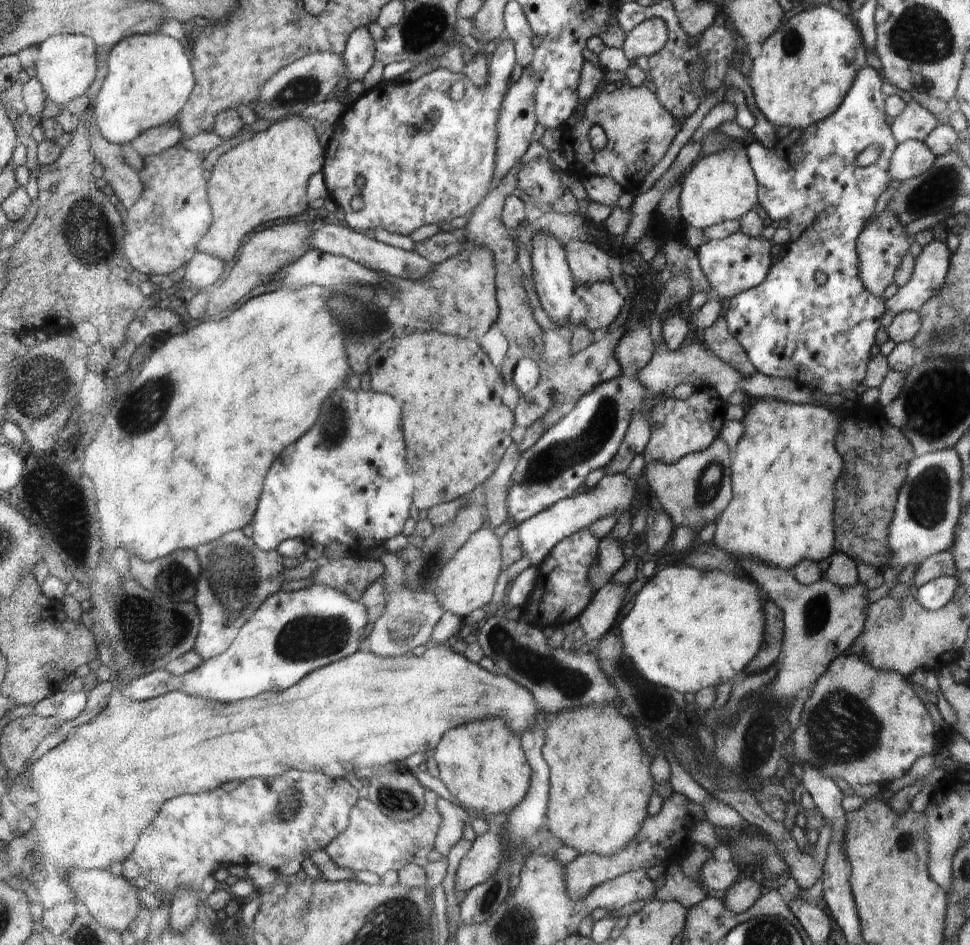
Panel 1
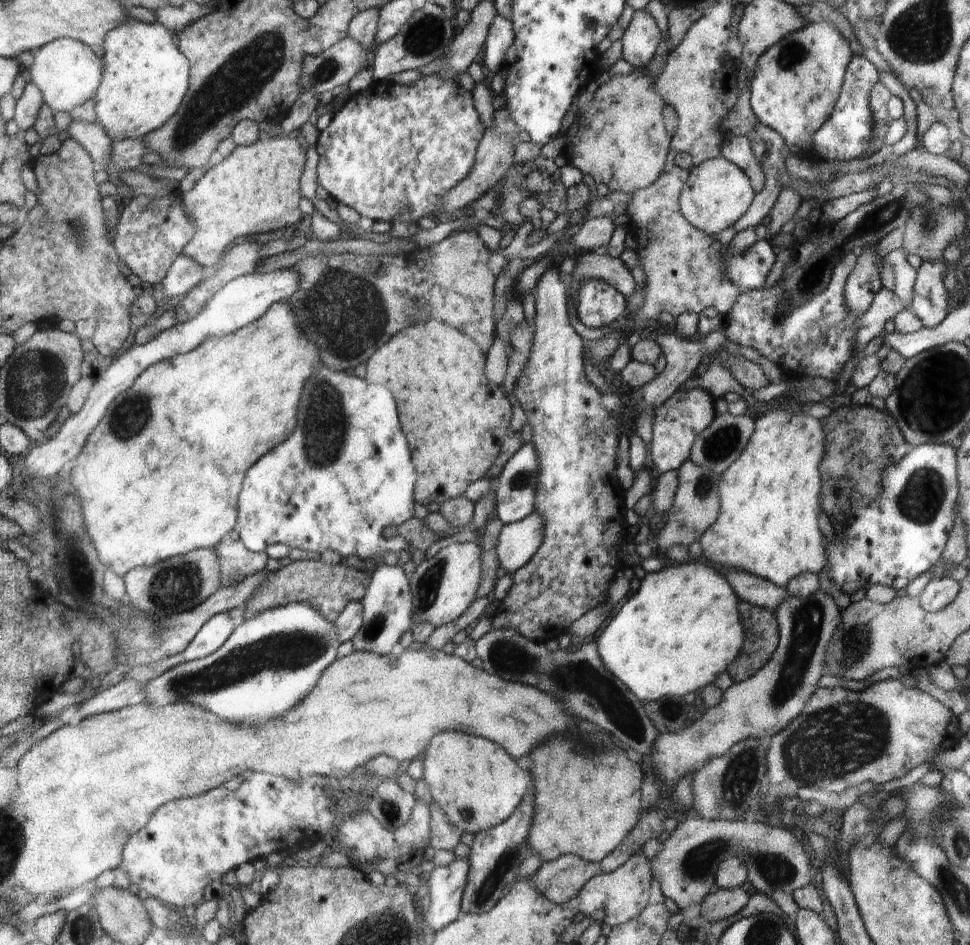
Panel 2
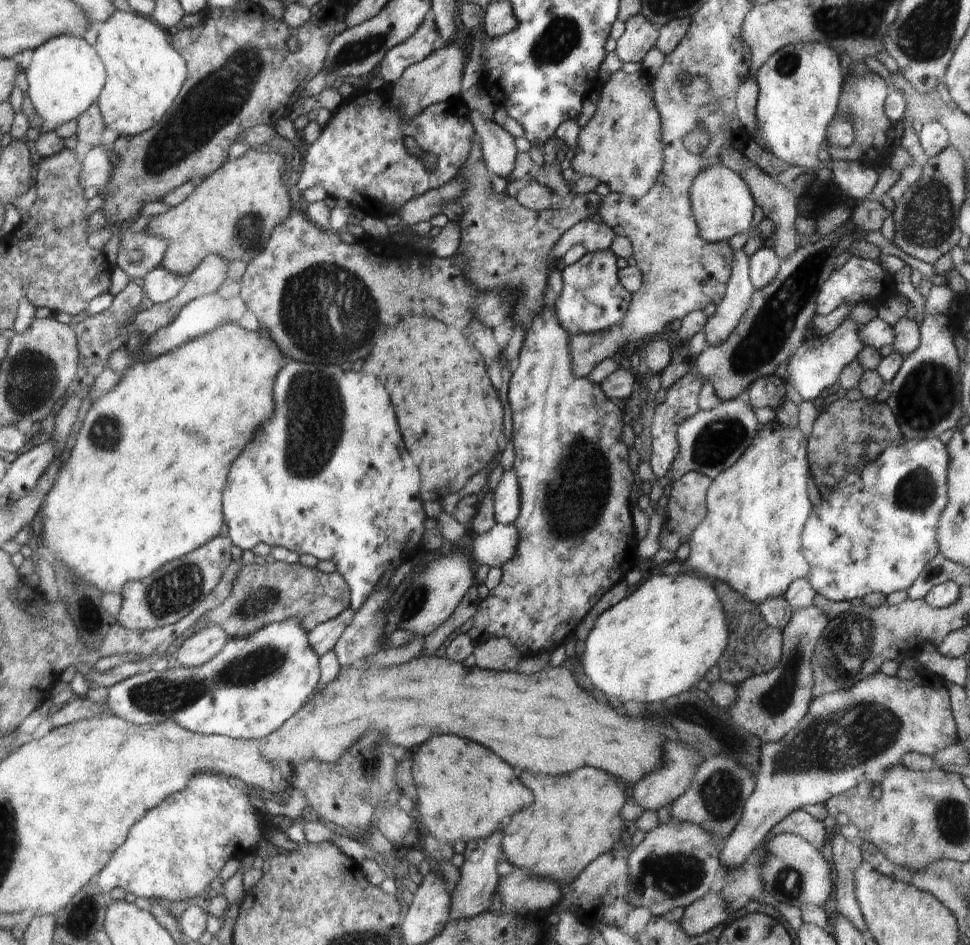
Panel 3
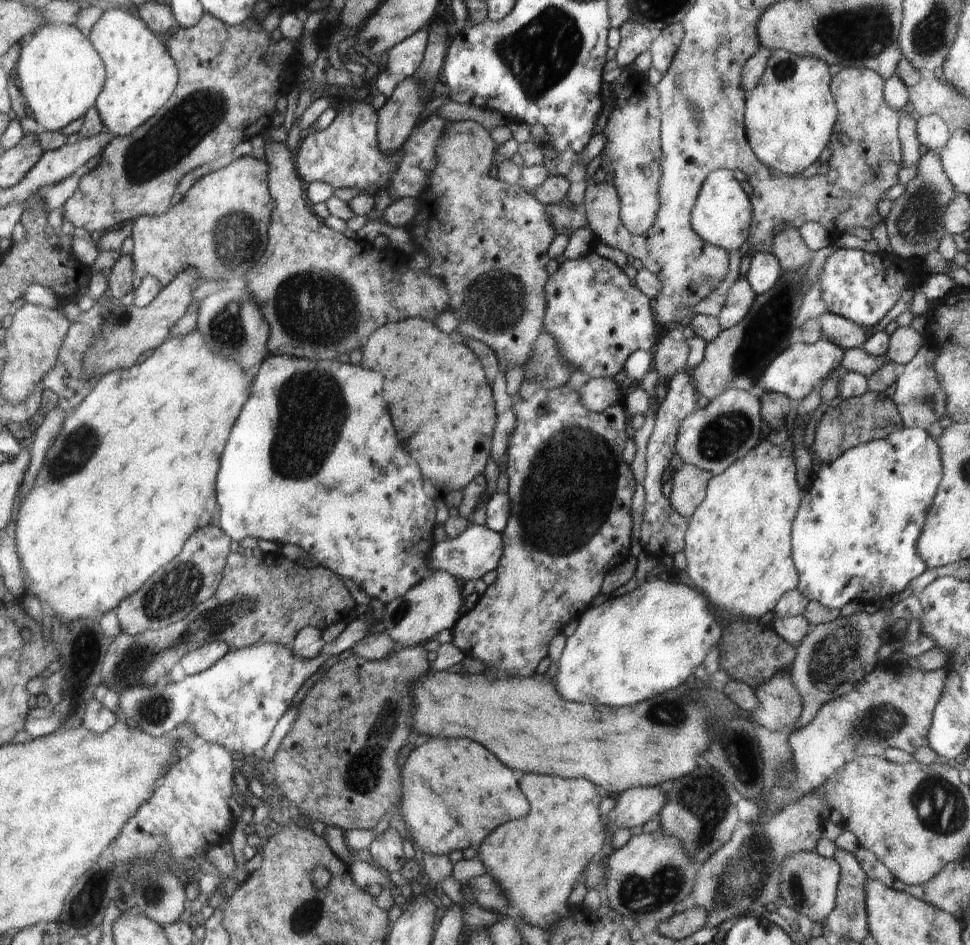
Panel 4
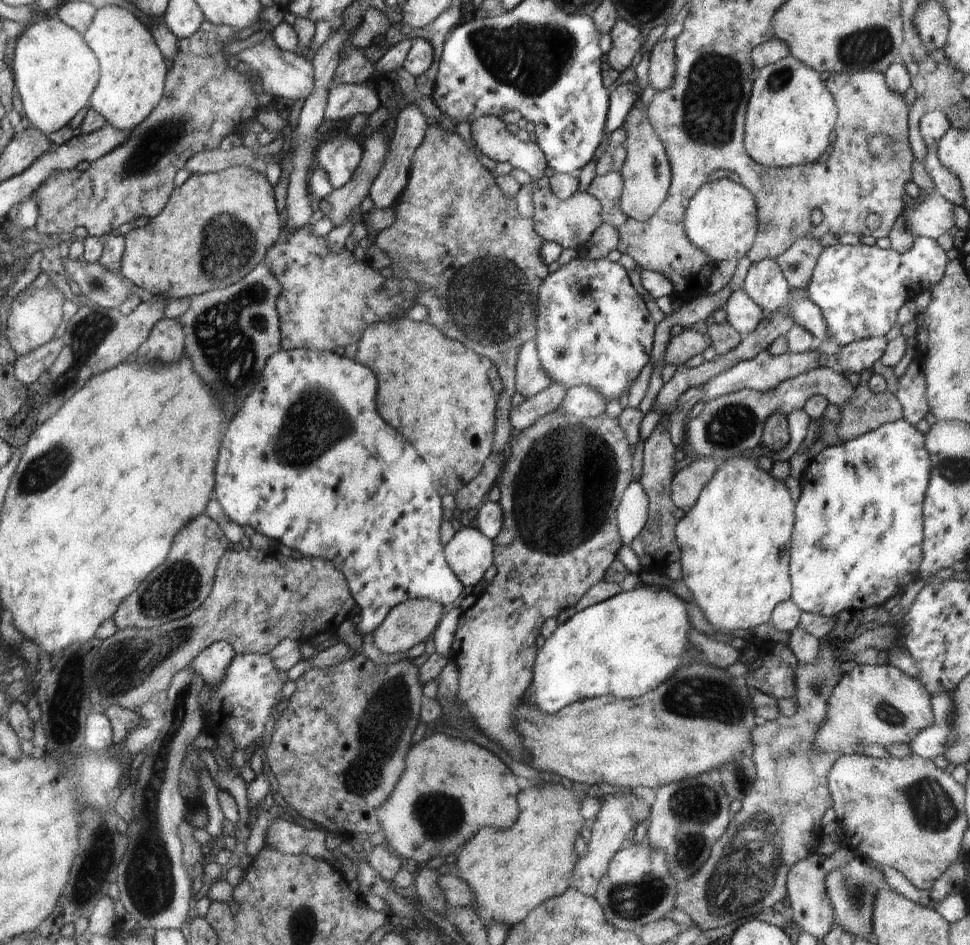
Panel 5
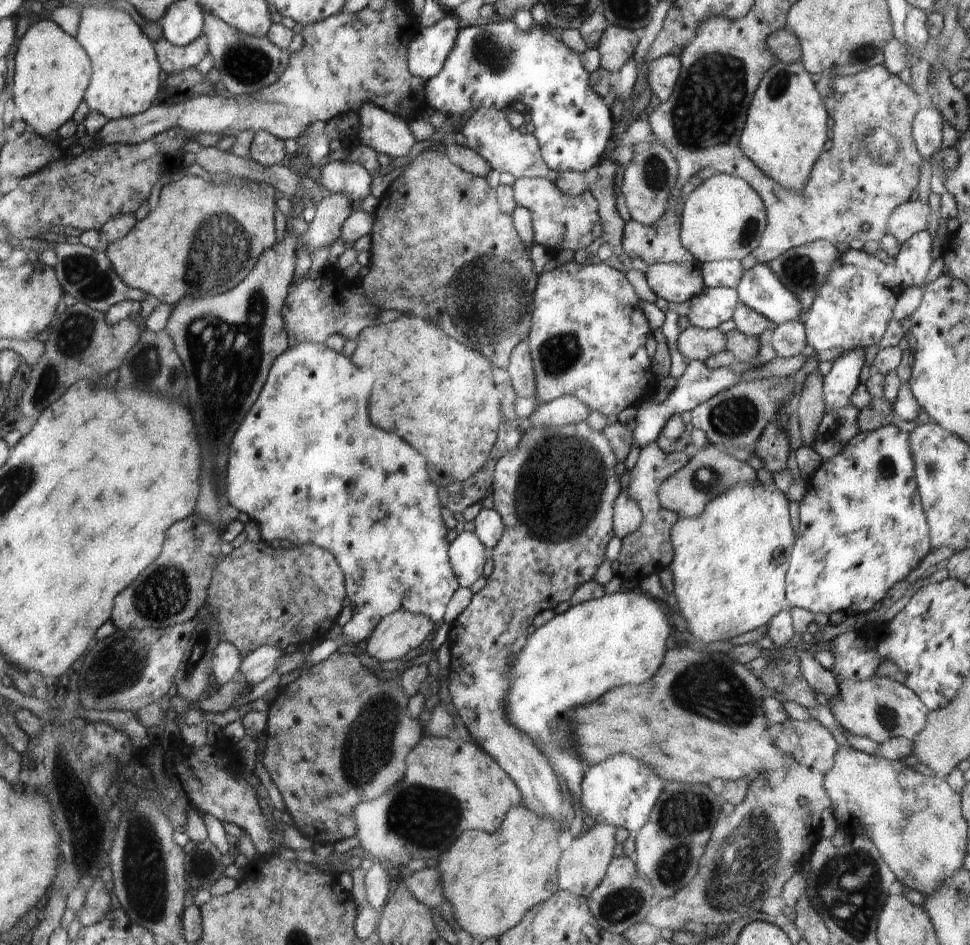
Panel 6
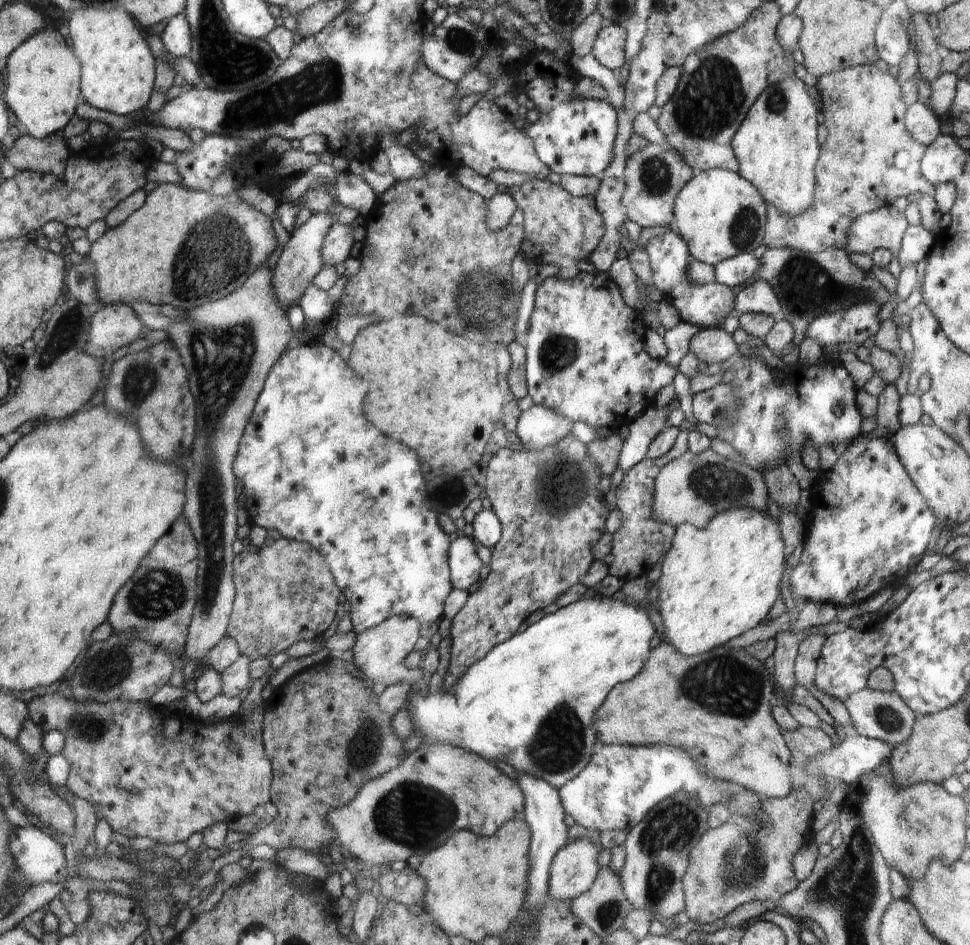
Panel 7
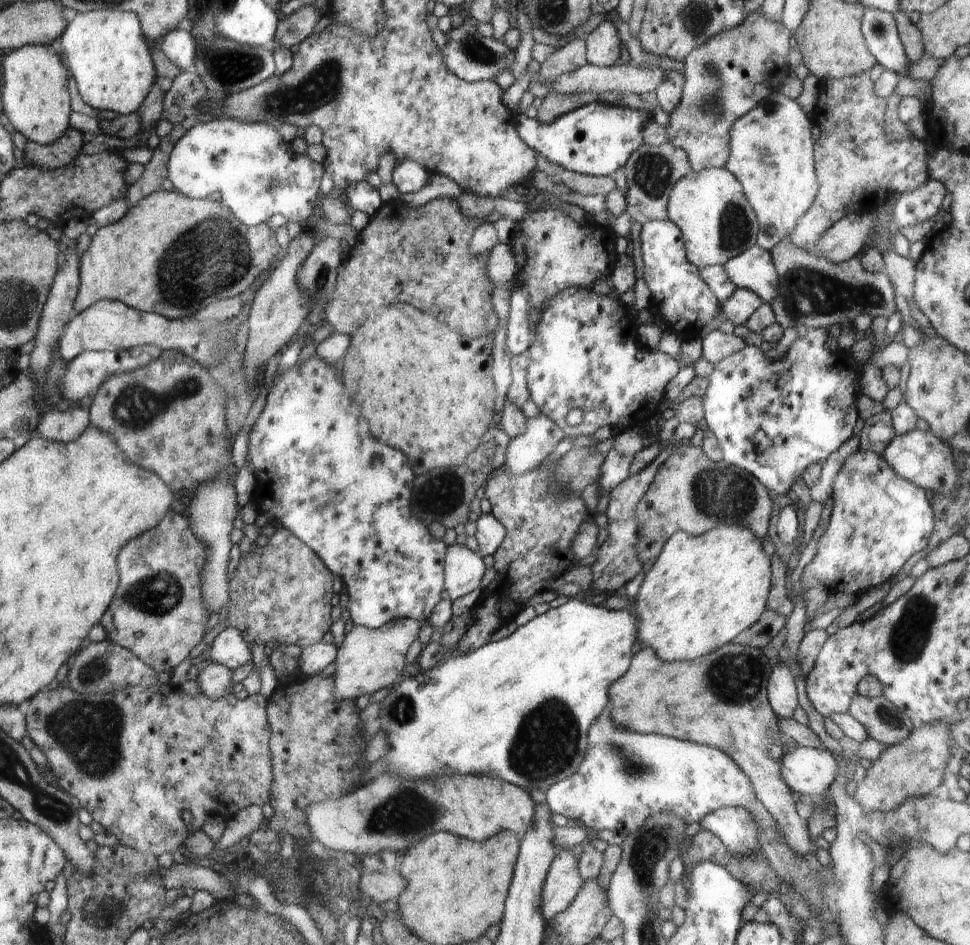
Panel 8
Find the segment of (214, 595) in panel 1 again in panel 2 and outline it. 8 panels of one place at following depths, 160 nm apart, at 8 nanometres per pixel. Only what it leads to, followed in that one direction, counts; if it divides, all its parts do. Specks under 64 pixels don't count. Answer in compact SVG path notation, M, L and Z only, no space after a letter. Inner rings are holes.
M240 539L220 541L215 552L220 560L222 587L264 570L269 558L264 551L252 551ZM228 611L212 616L207 623L204 623L202 630L192 639L186 650L181 652L185 660L203 659L211 655L228 640L237 623Z

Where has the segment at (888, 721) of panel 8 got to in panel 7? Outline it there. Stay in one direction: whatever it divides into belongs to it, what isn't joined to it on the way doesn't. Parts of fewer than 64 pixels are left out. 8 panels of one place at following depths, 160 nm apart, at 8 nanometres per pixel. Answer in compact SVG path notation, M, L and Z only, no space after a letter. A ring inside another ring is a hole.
M868 686L850 694L843 701L851 718L853 730L869 739L878 739L893 747L911 738L914 730L916 714L896 691L880 692Z

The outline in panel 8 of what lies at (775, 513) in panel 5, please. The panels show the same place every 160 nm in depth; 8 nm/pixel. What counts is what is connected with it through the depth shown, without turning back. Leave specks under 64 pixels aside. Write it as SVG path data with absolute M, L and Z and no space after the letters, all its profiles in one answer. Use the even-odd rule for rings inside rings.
M728 524L714 528L712 531L704 533L704 536L706 538L698 538L690 536L686 532L676 532L664 544L658 558L654 560L652 568L645 573L644 582L642 582L642 586L640 586L640 590L636 595L636 610L632 608L638 614L638 620L642 620L640 622L640 640L644 640L648 646L656 648L656 656L660 656L662 660L668 660L668 662L674 662L674 660L694 660L698 656L704 656L704 654L724 646L726 642L733 642L740 632L755 624L760 619L760 614L766 609L768 592L771 590L772 572L770 558L764 554L762 542L760 542L759 538L750 529L744 528L744 526Z

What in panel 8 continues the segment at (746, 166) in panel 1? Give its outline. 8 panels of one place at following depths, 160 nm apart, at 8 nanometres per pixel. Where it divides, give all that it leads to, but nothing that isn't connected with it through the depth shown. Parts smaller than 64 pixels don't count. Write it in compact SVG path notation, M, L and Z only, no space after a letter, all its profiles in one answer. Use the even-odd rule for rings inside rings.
M725 167L688 172L675 185L667 210L668 221L678 225L683 234L687 257L700 270L724 265L756 244L759 221L744 198L742 184Z

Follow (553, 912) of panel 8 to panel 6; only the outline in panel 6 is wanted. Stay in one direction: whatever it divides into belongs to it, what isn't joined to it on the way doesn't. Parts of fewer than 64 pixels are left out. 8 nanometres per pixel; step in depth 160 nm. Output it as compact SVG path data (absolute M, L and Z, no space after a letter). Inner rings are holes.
M596 823L594 827L580 834L561 854L559 860L559 888L585 899L602 882L607 874L607 866L614 861L618 850L614 836L617 827L606 823Z

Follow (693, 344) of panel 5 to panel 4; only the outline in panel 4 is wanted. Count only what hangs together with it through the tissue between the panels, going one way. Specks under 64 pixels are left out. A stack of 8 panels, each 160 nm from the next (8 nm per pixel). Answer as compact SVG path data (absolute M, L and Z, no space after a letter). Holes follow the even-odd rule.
M664 335L653 353L653 367L660 380L673 379L682 370L686 370L688 353L685 341L677 341Z

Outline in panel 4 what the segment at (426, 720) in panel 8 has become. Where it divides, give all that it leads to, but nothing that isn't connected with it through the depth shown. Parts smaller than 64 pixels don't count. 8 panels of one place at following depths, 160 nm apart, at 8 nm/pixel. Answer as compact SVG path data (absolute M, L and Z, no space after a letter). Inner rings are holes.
M650 580L638 584L638 586L622 596L612 596L605 600L605 603L599 606L588 608L580 617L578 628L571 630L566 634L567 642L561 658L558 660L558 676L556 676L556 688L560 692L560 696L564 696L566 700L574 700L574 702L590 702L590 704L606 704L606 706L632 706L636 702L642 702L650 696L656 696L668 688L676 688L680 686L706 658L706 654L716 648L722 636L722 626L718 624L716 616L710 610L710 602L704 594L700 594L694 588L688 588L686 584L674 584L674 582L666 582L666 580Z

